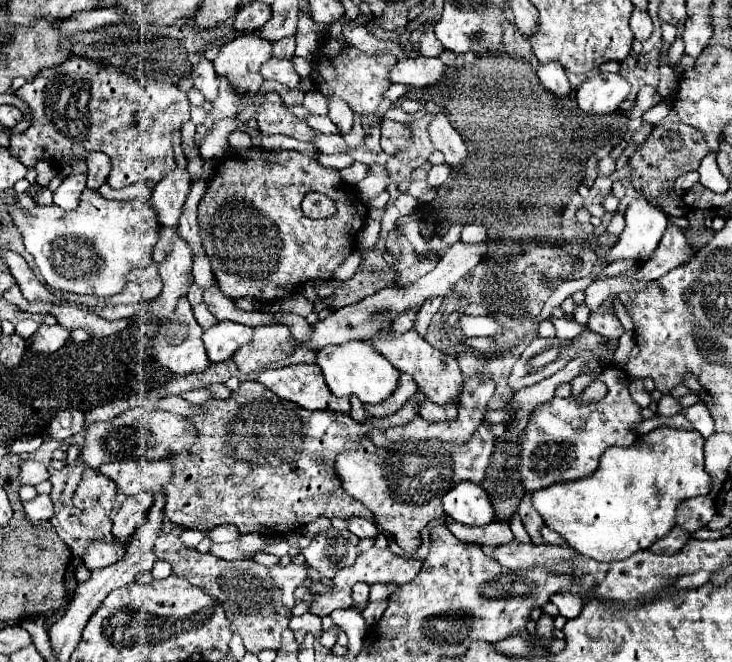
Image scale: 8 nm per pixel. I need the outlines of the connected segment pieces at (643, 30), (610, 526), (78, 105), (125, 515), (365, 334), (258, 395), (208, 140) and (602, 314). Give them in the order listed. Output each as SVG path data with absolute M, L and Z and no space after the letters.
M634 8L632 16L630 16L630 28L634 32L634 38L638 38L640 42L644 42L652 34L652 20L650 20L648 14L642 14L642 10Z
M660 426L640 436L632 446L610 446L602 456L594 474L570 482L532 492L532 504L544 518L544 524L560 534L568 546L598 562L626 560L638 550L648 550L658 538L670 534L676 524L676 508L680 502L708 494L710 478L704 472L704 438L698 430Z
M74 56L68 58L68 62L64 62L62 66L42 70L42 74L38 74L30 84L18 88L16 96L24 100L34 114L34 122L24 134L10 136L10 152L26 168L34 168L38 160L48 160L58 166L72 164L72 156L86 160L90 152L100 150L110 156L112 168L106 182L112 188L122 188L136 182L144 182L148 188L154 188L166 176L166 172L176 166L172 132L180 130L182 124L190 120L188 96L174 84L150 82L142 86L134 78L118 74L118 70L106 70L106 66L98 66L96 62L86 62L86 58Z
M138 494L124 500L120 510L116 512L112 520L112 536L114 540L128 544L136 532L136 528L144 522L148 508L152 506L154 496L152 494Z
M456 242L454 246L450 246L438 260L436 268L432 272L428 272L426 276L418 278L416 282L408 284L408 286L392 286L392 288L382 288L378 290L376 294L356 302L356 304L350 304L350 306L344 306L340 310L336 310L332 316L328 316L326 320L320 320L318 324L312 326L312 340L306 344L308 348L312 350L322 350L324 346L328 344L344 344L344 342L350 342L350 340L368 340L372 334L380 332L380 330L386 330L394 318L406 310L412 310L412 308L418 308L422 302L426 302L428 298L434 298L434 296L446 296L452 286L468 272L472 270L476 264L482 262L482 256L486 252L486 242L478 244L478 246L468 246L468 244L462 244L462 242Z
M242 382L240 388L230 396L230 400L210 400L210 402L204 402L202 404L202 414L190 418L190 422L194 422L194 428L198 430L198 442L186 452L186 454L178 454L178 458L170 458L176 466L176 474L174 478L170 480L170 484L166 484L166 490L164 490L164 496L166 496L166 516L176 522L178 526L184 526L184 528L196 528L196 530L206 530L210 526L220 526L220 524L232 524L238 528L240 534L262 534L262 536L276 536L276 534L288 534L288 532L294 532L302 526L306 526L308 522L324 516L324 518L350 518L350 516L360 516L360 518L366 518L366 520L372 520L374 514L358 500L354 500L352 496L348 496L342 488L342 482L338 480L338 474L334 472L334 466L336 466L336 458L340 452L346 452L350 448L354 448L354 444L362 438L368 438L370 432L374 428L378 430L386 430L390 426L404 426L408 424L420 410L420 404L422 404L424 398L418 398L418 396L412 396L398 414L392 414L390 418L372 418L370 422L356 422L352 416L348 414L340 414L340 412L332 412L332 410L304 410L300 406L296 406L294 402L288 402L284 398L278 398L274 392L270 392L264 384L260 382Z
M224 118L220 122L214 124L214 128L210 130L210 134L204 138L202 146L200 146L200 158L206 162L210 158L214 158L218 152L226 150L228 144L228 134L236 130L236 122L234 118Z
M610 302L602 304L602 310L596 310L594 314L590 314L590 322L588 328L608 340L620 338L624 334L624 328L620 324L620 320L614 314L614 308L610 306Z

